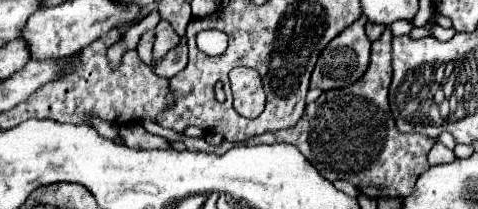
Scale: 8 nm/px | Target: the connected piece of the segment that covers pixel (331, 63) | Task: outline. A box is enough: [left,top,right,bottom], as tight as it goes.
[311,16,371,90]

